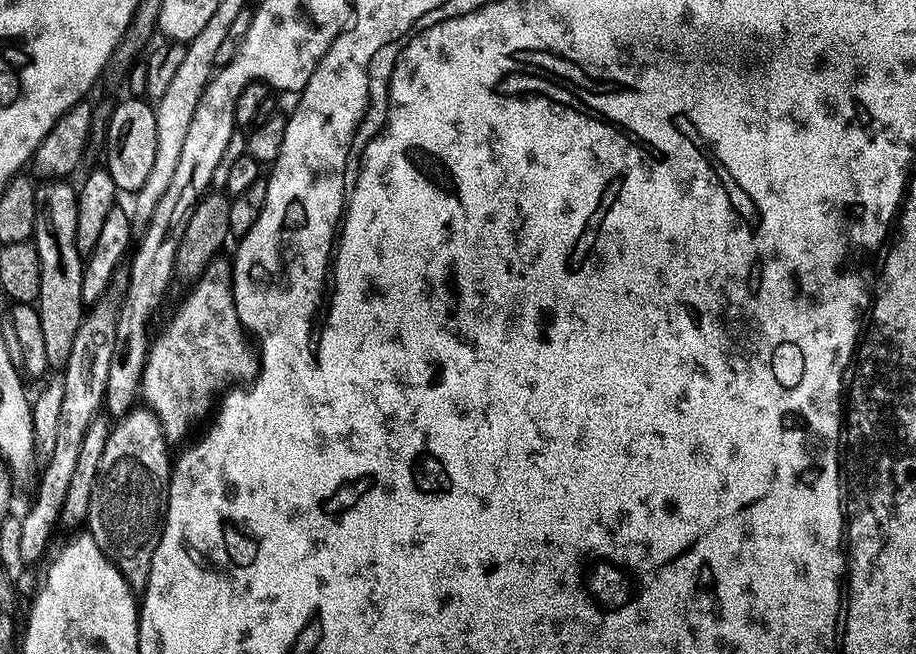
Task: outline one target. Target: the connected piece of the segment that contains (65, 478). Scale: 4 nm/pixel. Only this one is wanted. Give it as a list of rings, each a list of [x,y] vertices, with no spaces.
[[[101,298],[87,309],[84,321],[78,326],[78,334],[74,334],[74,346],[70,346],[70,358],[62,369],[64,397],[62,398],[62,418],[58,418],[58,439],[54,445],[54,454],[43,465],[42,475],[36,488],[36,501],[28,513],[23,513],[20,521],[22,530],[22,554],[25,561],[32,562],[44,552],[48,544],[48,535],[52,527],[60,520],[60,511],[66,498],[66,490],[70,490],[70,478],[74,475],[74,466],[78,462],[78,454],[82,446],[82,438],[86,438],[86,430],[95,416],[101,415],[106,390],[106,378],[110,374],[110,354],[114,354],[114,330],[116,329],[117,301]]]

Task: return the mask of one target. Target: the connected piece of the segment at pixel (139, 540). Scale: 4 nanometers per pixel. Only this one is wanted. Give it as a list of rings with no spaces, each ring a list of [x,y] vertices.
[[[147,406],[133,408],[111,425],[102,462],[98,462],[98,478],[94,478],[94,486],[90,490],[87,535],[98,542],[98,550],[102,550],[106,558],[114,562],[122,578],[126,578],[128,585],[137,594],[143,593],[144,587],[148,585],[150,562],[160,541],[160,532],[164,529],[164,512],[168,509],[168,484],[172,480],[173,466],[170,456],[168,460],[168,448],[170,441],[164,437],[156,415]]]

